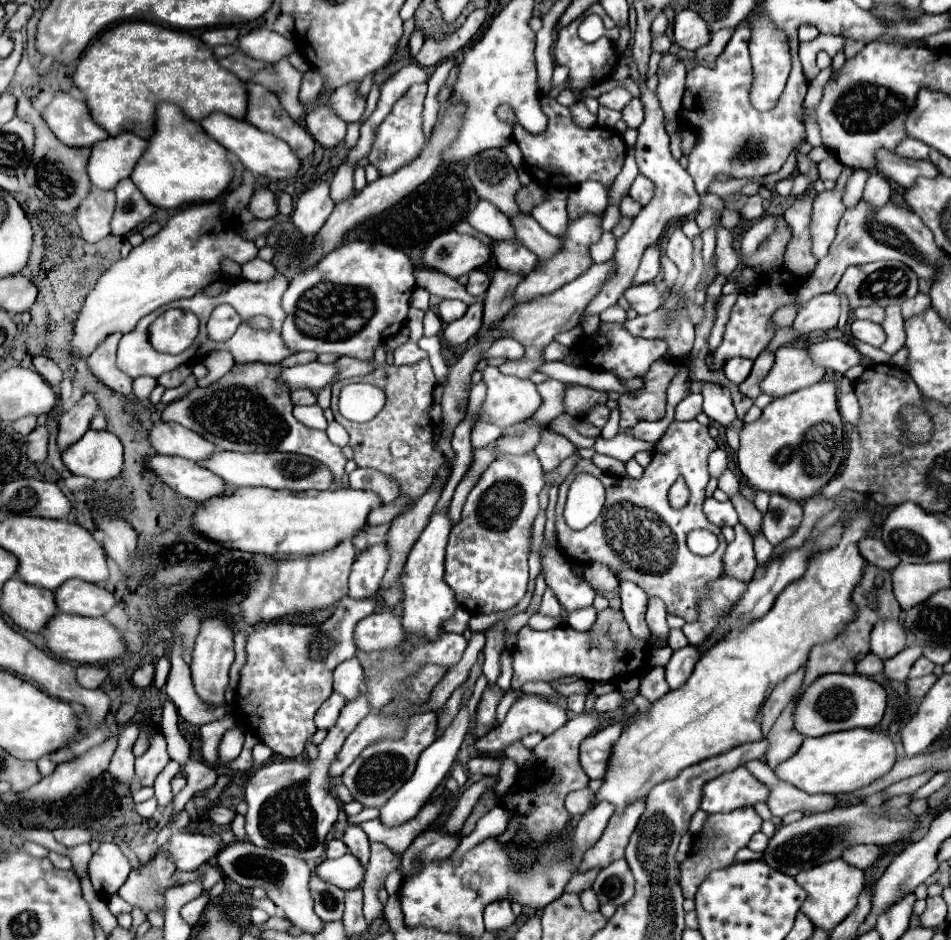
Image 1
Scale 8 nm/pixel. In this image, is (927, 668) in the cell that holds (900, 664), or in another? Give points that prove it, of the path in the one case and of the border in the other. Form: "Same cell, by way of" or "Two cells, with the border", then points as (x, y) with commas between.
Two cells, with the border (909, 678), (912, 665), (914, 665), (914, 663), (921, 656), (923, 656)

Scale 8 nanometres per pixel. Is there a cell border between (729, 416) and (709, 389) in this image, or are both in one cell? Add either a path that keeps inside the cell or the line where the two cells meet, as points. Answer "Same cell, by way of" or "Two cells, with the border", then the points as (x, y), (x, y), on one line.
Same cell, by way of (723, 416)

